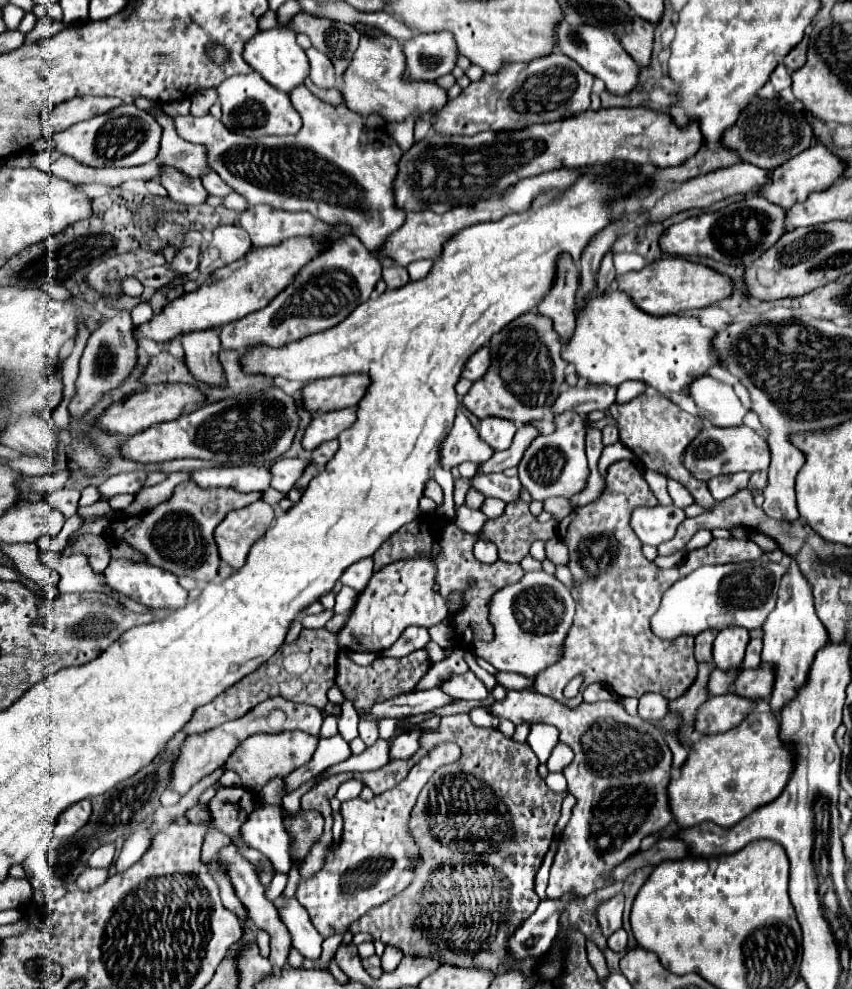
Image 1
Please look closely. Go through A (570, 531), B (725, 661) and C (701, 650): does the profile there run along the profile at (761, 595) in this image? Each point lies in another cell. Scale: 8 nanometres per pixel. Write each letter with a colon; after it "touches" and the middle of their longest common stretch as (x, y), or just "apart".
A: touches (678, 580)
B: touches (735, 624)
C: touches (706, 628)

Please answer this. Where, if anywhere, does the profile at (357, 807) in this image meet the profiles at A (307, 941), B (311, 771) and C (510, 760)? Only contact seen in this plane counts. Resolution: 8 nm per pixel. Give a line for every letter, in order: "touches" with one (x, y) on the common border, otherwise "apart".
A: touches (309, 917)
B: apart
C: touches (409, 816)

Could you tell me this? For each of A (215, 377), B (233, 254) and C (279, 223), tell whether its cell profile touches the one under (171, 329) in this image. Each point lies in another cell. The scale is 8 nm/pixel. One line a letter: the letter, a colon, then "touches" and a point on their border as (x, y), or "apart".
A: touches (199, 329)
B: touches (228, 264)
C: touches (288, 239)

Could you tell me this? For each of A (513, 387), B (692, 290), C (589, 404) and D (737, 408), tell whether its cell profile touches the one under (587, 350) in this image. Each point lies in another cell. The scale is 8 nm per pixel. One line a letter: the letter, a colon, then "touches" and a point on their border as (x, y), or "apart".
A: touches (562, 356)
B: touches (642, 309)
C: touches (599, 383)
D: touches (692, 381)

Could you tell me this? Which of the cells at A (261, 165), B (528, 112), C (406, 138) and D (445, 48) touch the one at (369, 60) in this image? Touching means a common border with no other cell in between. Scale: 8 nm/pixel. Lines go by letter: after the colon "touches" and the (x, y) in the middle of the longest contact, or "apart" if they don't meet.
A: touches (354, 110)
B: touches (441, 110)
C: touches (402, 121)
D: touches (405, 69)

